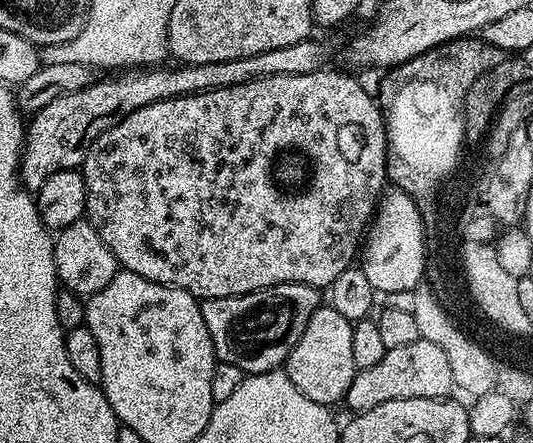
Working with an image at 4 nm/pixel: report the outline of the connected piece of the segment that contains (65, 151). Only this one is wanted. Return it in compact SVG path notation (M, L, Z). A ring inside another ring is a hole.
M311 37L296 41L296 45L284 45L284 49L268 49L252 57L232 57L232 61L208 61L207 63L187 63L185 65L155 65L145 69L126 69L113 77L102 77L89 83L76 93L56 97L44 105L44 109L33 112L22 149L20 178L22 186L36 193L57 171L72 171L81 168L88 149L100 133L112 129L128 113L144 109L156 101L175 99L185 95L195 95L216 89L228 89L232 85L244 85L264 77L277 75L299 75L321 71L330 59L330 47L322 39ZM114 78L115 79L110 79ZM102 79L102 80L101 80Z

